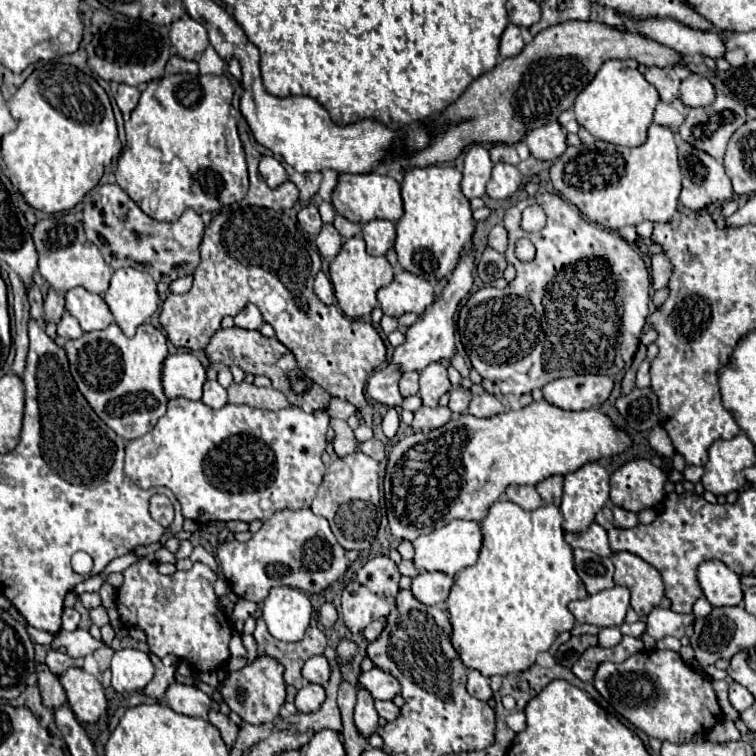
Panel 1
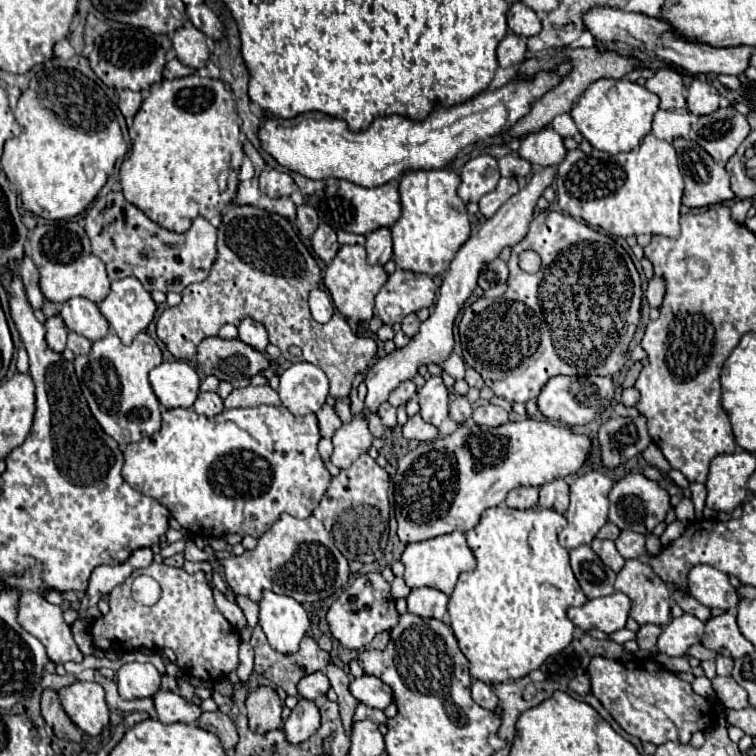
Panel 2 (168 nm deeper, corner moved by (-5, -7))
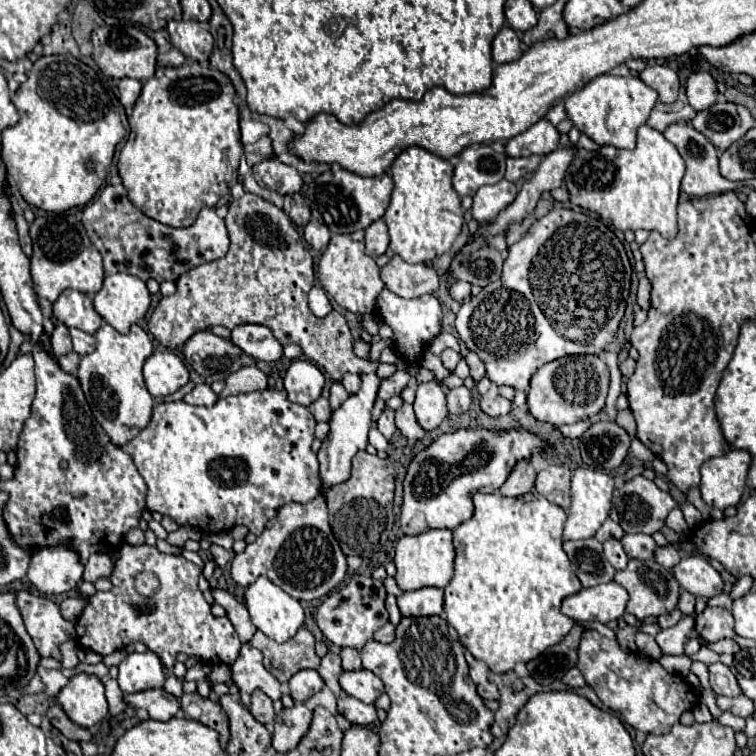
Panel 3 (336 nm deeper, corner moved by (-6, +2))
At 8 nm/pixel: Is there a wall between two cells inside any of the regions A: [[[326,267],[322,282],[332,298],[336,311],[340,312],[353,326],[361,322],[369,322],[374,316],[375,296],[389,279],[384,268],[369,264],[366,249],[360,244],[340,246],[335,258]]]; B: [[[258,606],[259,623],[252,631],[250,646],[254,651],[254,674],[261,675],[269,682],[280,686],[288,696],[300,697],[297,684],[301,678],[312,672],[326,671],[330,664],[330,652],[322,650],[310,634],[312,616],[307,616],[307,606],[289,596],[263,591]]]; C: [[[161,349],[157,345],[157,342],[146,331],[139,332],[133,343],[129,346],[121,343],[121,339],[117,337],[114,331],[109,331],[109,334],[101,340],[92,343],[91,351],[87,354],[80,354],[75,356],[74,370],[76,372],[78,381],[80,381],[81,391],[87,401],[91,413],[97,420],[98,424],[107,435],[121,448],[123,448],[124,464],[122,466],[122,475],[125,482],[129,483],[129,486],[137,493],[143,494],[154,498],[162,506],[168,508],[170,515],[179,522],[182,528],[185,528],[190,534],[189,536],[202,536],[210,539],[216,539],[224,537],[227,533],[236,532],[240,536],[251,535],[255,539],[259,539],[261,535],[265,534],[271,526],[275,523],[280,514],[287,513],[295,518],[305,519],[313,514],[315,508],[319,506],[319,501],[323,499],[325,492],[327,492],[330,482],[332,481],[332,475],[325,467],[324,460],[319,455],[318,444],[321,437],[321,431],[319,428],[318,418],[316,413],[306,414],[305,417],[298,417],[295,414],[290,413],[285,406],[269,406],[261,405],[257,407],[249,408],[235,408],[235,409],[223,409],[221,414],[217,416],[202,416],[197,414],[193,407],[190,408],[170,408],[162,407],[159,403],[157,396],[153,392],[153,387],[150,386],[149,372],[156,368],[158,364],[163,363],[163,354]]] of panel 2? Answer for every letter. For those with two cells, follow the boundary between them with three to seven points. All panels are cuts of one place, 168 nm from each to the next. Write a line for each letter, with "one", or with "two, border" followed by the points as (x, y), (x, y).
A: one
B: two, border (259, 623), (268, 643), (283, 653), (292, 653), (297, 649), (300, 640), (309, 634)
C: two, border (162, 407), (160, 409), (161, 425), (159, 429), (139, 441), (128, 443), (123, 448)

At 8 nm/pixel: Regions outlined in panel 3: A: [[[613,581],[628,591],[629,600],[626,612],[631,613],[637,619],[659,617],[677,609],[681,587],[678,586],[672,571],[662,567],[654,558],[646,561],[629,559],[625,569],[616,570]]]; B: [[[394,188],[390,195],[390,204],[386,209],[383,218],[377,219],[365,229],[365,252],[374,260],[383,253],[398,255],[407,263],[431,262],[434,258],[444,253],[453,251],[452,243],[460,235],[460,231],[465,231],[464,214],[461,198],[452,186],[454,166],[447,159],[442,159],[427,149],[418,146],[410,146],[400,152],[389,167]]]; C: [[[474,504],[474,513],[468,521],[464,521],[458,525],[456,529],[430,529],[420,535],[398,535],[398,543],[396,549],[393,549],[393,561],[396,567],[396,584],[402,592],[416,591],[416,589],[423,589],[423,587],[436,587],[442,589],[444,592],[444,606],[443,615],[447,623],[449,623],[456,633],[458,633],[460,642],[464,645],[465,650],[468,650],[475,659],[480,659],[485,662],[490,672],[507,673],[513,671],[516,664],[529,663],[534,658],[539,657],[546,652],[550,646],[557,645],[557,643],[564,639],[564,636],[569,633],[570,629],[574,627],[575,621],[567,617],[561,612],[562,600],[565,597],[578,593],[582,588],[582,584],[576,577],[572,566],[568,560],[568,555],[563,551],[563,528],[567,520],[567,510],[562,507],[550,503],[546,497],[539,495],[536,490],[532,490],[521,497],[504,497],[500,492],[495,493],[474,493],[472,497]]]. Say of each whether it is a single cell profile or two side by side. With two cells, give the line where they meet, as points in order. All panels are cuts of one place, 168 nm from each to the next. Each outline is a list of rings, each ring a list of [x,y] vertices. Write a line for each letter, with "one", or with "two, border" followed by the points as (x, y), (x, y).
A: one
B: two, border (383, 218), (389, 236), (389, 250)
C: two, border (453, 530), (453, 572), (443, 590)

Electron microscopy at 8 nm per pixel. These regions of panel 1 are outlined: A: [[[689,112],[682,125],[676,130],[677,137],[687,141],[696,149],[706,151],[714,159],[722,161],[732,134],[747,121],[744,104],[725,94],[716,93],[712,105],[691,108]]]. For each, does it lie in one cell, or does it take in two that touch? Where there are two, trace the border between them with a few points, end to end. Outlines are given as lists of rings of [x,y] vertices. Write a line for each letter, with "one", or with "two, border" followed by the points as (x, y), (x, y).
A: one

